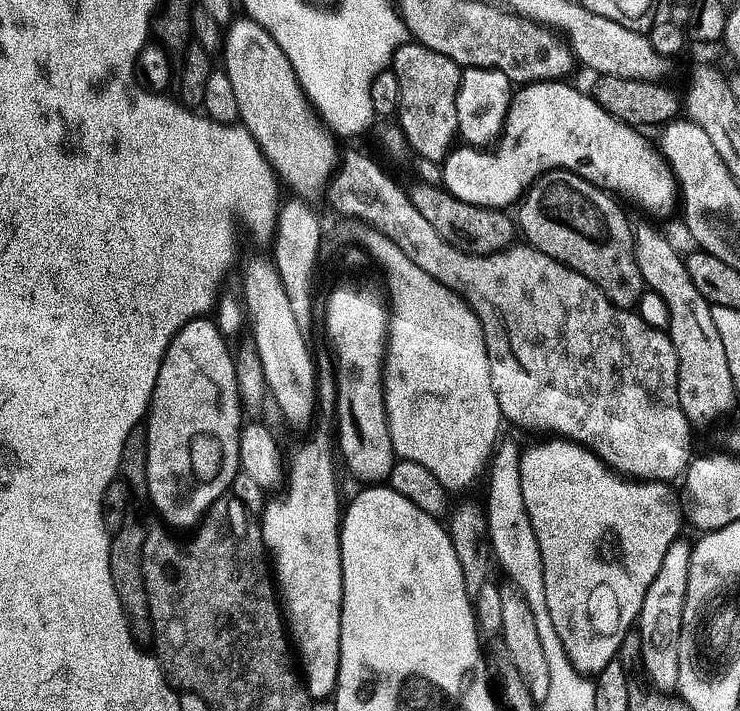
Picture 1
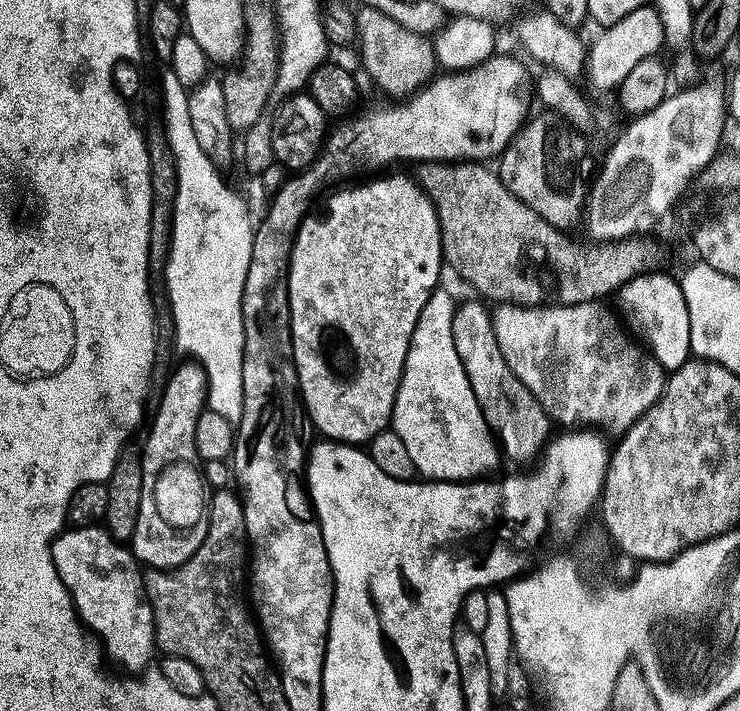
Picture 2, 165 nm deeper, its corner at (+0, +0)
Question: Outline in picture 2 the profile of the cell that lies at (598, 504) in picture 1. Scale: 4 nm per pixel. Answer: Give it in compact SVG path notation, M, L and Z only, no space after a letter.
M461 303L457 307L454 344L457 346L458 358L462 358L466 378L470 378L474 398L478 398L484 423L494 430L503 455L509 456L516 464L524 464L531 456L539 457L548 447L554 421L540 405L538 398L534 398L532 391L514 374L514 370L510 370L506 358L502 358L502 350L492 326L492 315L489 309L483 308L483 303L480 304Z

